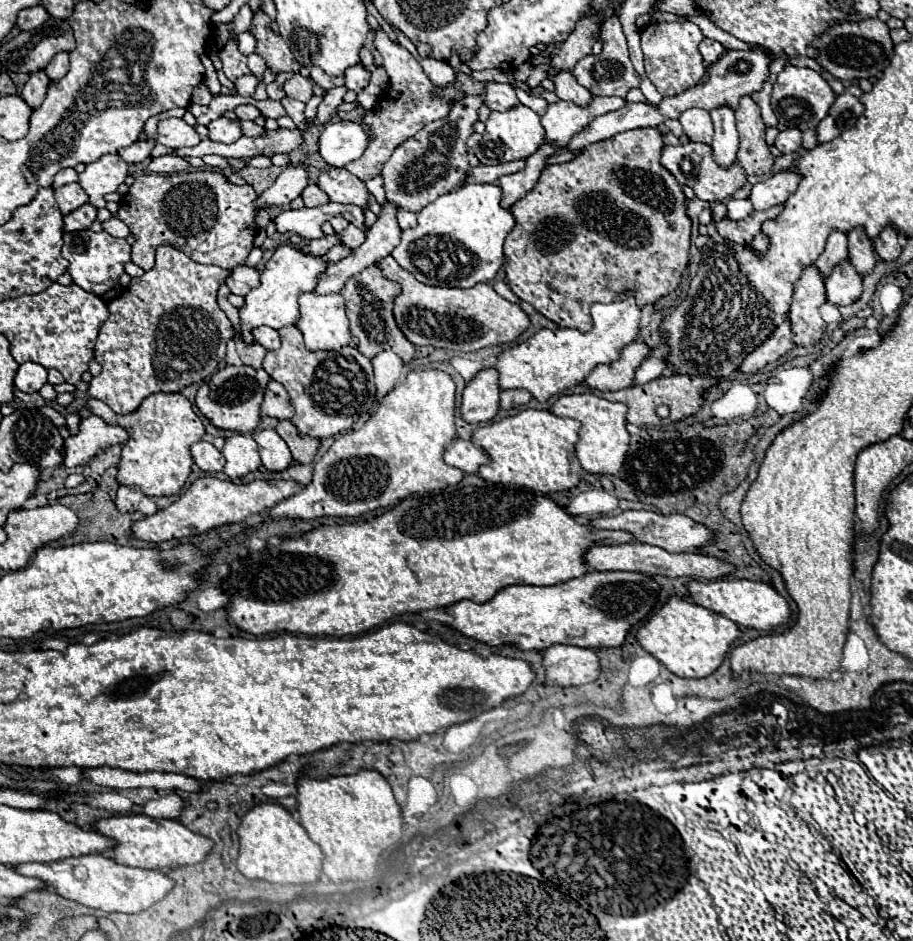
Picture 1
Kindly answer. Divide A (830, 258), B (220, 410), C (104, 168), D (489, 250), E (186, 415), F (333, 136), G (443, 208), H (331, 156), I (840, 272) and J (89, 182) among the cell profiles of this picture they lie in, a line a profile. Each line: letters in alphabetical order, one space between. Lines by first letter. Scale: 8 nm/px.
A
B
C J
D G
E
F H
I

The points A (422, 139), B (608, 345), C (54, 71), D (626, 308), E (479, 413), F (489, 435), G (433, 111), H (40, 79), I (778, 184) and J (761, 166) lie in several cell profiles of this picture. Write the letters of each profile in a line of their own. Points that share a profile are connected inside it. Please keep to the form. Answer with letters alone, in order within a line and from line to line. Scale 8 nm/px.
A
B D
C
E
F
G
H
I
J

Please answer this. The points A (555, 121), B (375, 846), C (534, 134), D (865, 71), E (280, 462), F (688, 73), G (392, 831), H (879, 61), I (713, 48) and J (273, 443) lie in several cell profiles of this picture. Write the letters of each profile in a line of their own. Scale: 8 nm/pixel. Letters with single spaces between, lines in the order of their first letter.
A
B G
C
D H
E J
F
I

